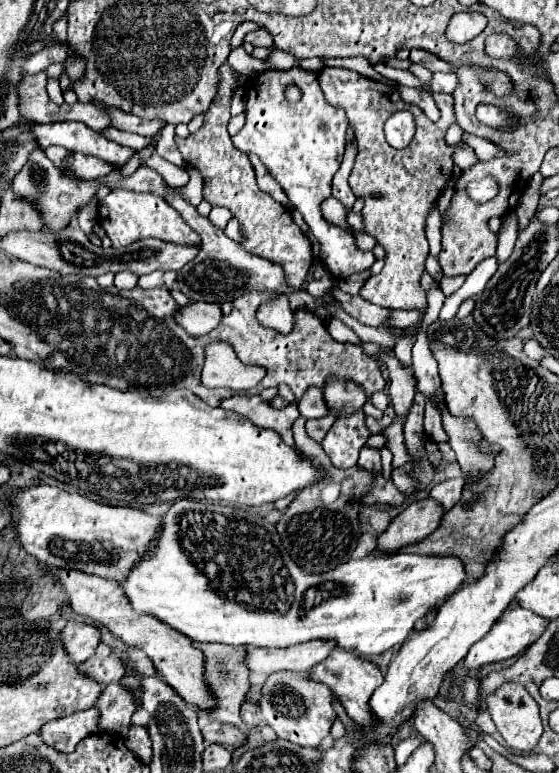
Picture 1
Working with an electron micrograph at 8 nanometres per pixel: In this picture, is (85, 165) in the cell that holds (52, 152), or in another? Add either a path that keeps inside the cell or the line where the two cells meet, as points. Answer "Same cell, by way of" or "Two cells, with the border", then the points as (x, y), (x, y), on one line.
Two cells, with the border (74, 153), (66, 163), (82, 179)

